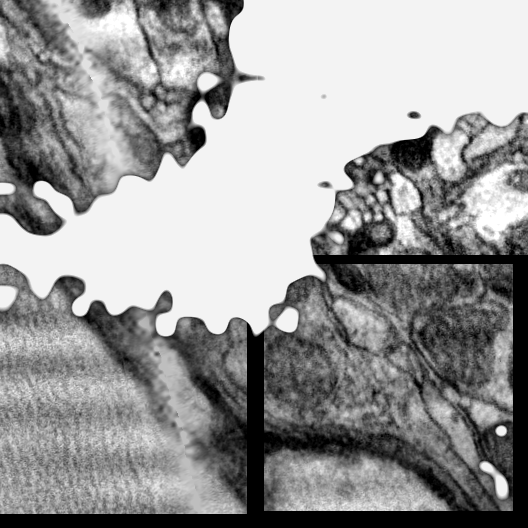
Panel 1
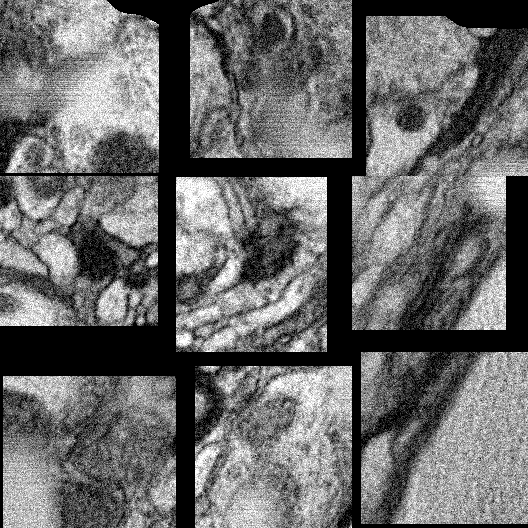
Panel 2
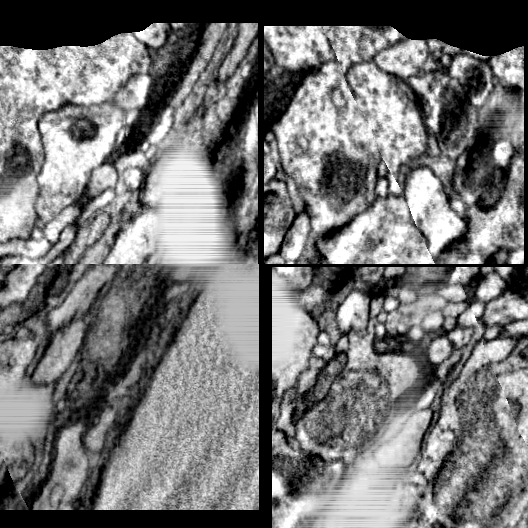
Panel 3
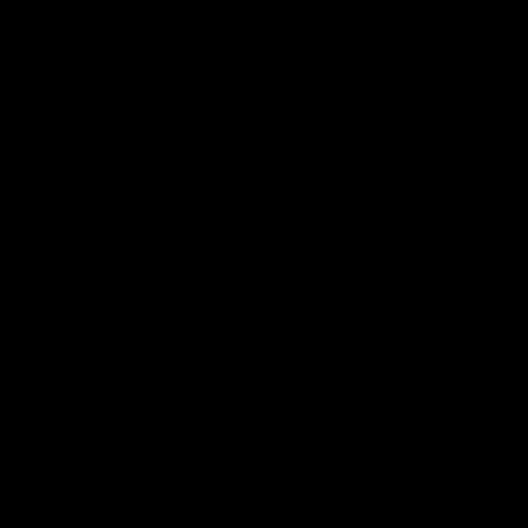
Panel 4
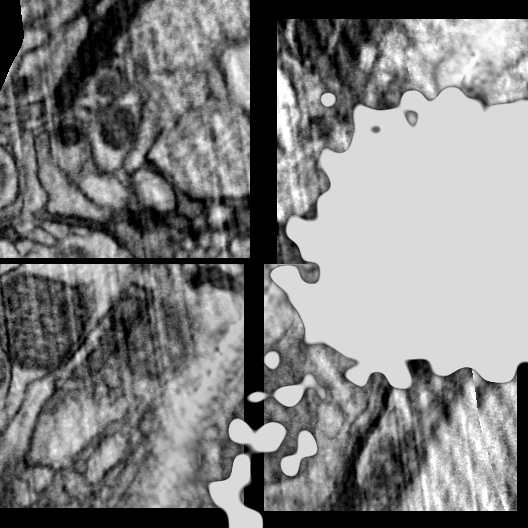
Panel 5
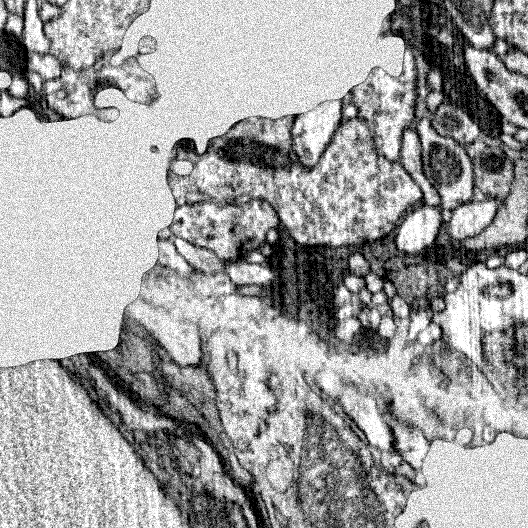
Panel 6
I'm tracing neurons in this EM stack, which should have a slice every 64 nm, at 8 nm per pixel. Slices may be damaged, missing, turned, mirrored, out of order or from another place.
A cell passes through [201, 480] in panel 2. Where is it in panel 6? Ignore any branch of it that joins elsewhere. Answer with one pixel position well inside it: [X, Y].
[364, 411]

